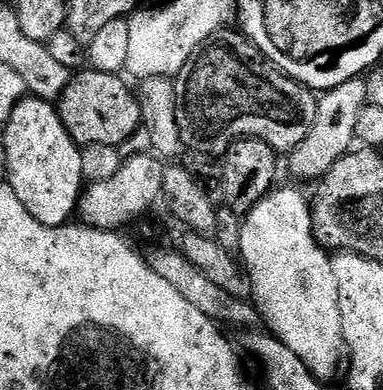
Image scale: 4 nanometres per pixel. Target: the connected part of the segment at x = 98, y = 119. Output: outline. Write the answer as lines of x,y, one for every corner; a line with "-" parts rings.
85,68
69,79
56,107
68,134
80,147
106,144
119,147
141,125
140,104
137,95
122,80
120,74
112,74

